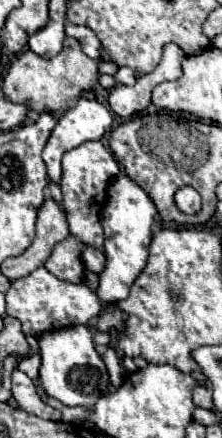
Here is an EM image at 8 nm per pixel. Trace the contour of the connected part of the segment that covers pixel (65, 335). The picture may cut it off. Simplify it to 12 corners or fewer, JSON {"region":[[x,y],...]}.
{"region":[[87,325],[41,333],[41,385],[91,409],[109,371]]}

